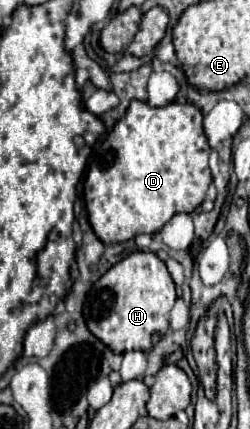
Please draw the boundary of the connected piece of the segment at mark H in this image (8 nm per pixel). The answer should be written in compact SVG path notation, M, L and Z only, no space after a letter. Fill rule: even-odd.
M133 252L103 274L85 300L87 328L115 354L125 350L151 350L153 342L169 328L169 312L175 304L175 282L165 262L155 252Z

